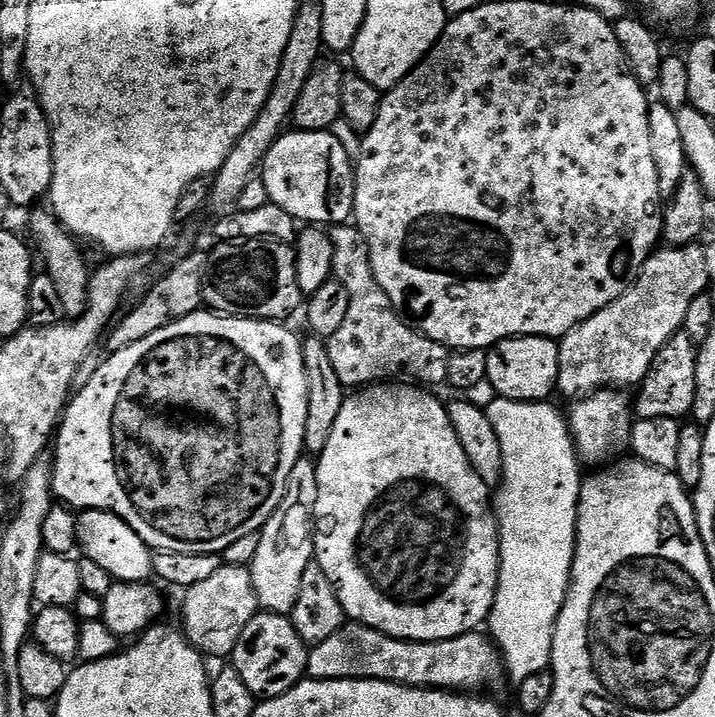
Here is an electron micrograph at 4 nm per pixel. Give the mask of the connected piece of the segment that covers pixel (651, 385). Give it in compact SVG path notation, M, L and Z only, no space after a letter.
M682 330L675 332L666 342L666 346L662 346L662 350L658 350L646 378L638 386L637 392L640 393L637 394L636 400L634 396L634 412L639 419L657 420L658 418L670 418L671 420L680 420L691 413L694 406L694 394L696 393L696 375L698 374L697 351L697 344Z

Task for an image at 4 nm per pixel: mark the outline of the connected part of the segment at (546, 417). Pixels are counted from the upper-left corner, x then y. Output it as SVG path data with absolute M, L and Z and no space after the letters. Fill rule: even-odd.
M492 398L489 404L486 404L486 411L490 418L490 426L494 426L494 434L498 434L498 442L502 442L502 462L504 463L504 478L502 483L499 485L498 491L494 496L494 511L496 514L497 521L500 525L500 577L498 578L498 586L496 587L496 597L492 603L492 612L489 614L486 621L487 631L490 633L491 639L494 641L497 648L500 649L501 657L504 661L504 667L509 677L516 676L515 678L523 678L530 674L538 674L539 672L549 671L552 663L552 643L554 642L554 630L556 629L556 623L558 622L558 614L562 610L564 605L564 599L568 593L568 583L572 581L572 563L574 562L574 554L576 553L576 511L578 510L578 502L580 501L580 485L582 483L582 461L579 456L576 455L576 442L572 438L572 433L568 430L568 421L563 415L560 416L551 408L551 403L548 402L525 402L522 400L506 400L503 398Z

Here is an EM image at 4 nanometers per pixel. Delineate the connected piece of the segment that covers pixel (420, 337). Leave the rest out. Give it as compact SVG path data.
M351 223L337 224L331 229L332 245L334 246L334 266L332 267L335 279L346 286L350 294L350 310L346 310L346 318L342 321L342 327L338 334L327 337L326 343L330 362L334 366L334 374L344 383L345 389L359 390L365 386L371 386L381 382L415 382L420 386L432 386L428 384L444 384L448 379L449 349L444 345L434 342L417 330L396 307L386 298L382 286L374 276L368 244L360 229Z

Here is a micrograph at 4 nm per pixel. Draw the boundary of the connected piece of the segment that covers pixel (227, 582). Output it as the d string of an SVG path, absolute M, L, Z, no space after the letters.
M233 564L221 566L218 574L198 582L198 586L190 586L183 596L182 631L192 647L205 657L231 657L234 646L238 646L238 638L242 638L242 630L246 630L258 611L251 571L247 567L239 568Z

